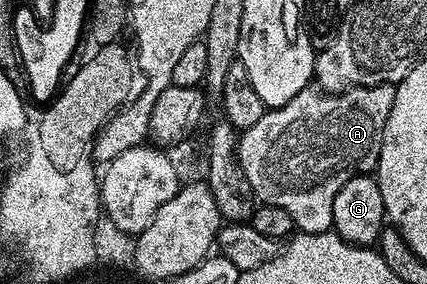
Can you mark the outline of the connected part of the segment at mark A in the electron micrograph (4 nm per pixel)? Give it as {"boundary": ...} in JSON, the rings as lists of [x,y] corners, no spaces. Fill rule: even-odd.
{"boundary":[[[369,85],[343,93],[323,93],[317,87],[302,89],[290,102],[278,109],[267,108],[266,114],[240,133],[238,157],[251,184],[251,191],[261,204],[281,207],[292,215],[299,233],[329,233],[334,228],[332,203],[340,187],[361,173],[373,174],[378,167],[384,127],[396,99],[392,85]]]}

